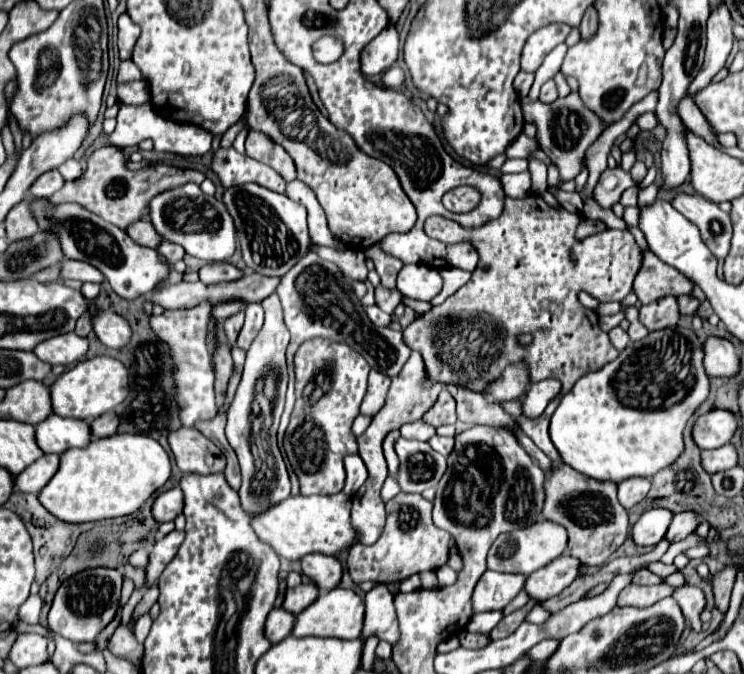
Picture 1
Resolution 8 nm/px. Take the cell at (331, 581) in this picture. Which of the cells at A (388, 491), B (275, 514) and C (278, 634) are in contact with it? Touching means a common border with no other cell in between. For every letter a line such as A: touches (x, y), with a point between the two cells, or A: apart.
A: apart
B: touches (318, 553)
C: apart

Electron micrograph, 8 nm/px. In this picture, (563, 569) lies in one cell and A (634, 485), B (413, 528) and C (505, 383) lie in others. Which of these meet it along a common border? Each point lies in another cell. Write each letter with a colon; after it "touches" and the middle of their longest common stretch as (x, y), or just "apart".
A: apart
B: apart
C: apart

